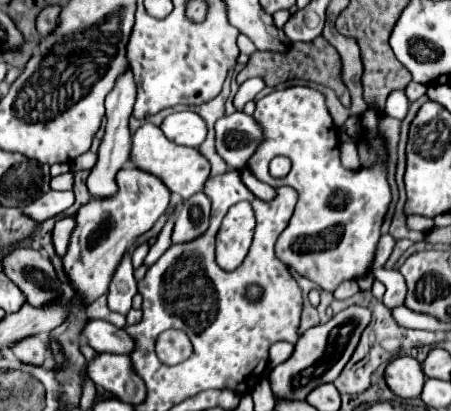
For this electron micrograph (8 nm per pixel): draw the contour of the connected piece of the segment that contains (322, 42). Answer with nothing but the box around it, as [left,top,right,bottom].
[238,35,350,105]

